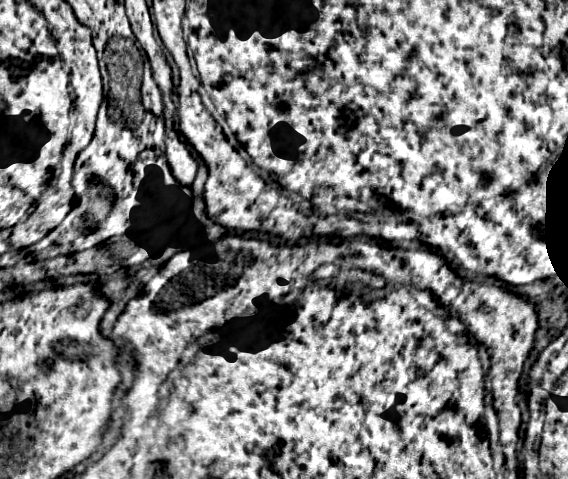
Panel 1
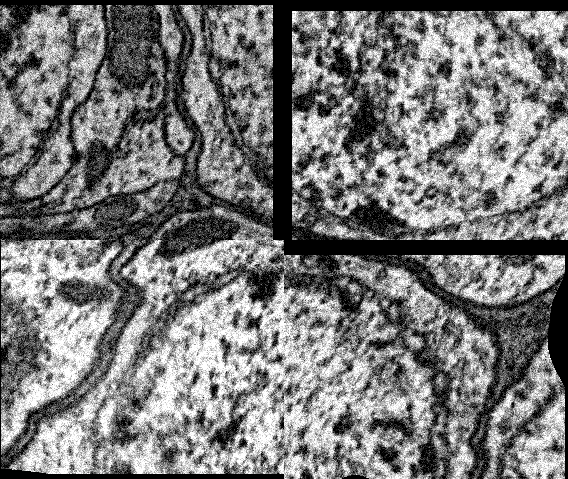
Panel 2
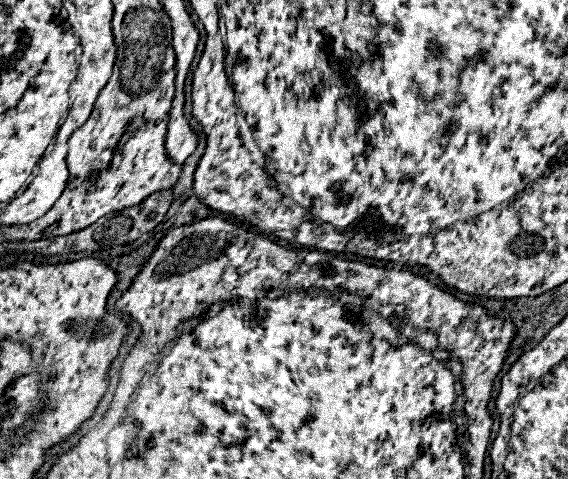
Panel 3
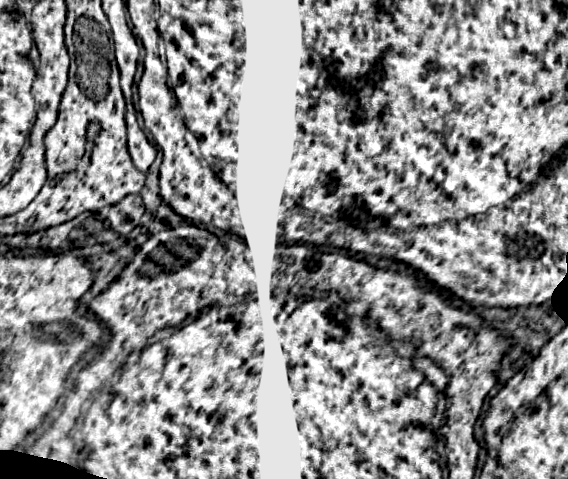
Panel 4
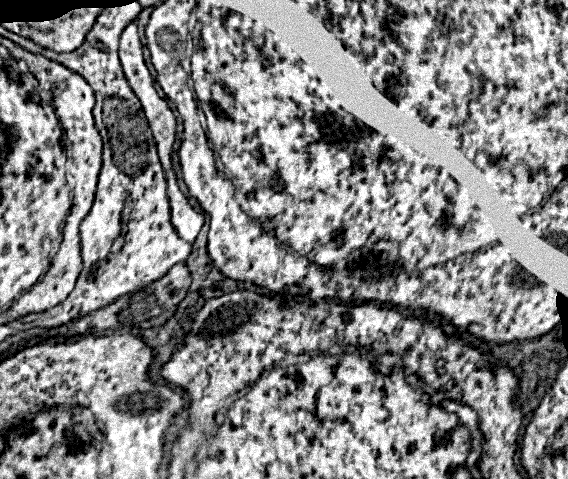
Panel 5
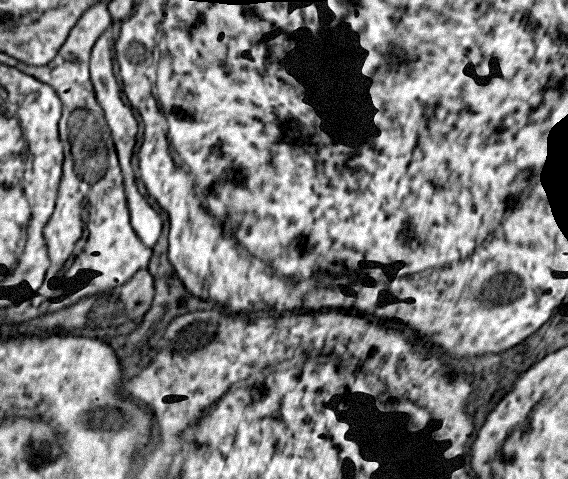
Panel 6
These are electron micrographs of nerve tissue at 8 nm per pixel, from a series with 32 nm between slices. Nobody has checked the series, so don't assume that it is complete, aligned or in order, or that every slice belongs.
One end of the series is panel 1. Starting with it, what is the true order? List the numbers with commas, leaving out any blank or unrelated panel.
1, 2, 3, 4, 5, 6

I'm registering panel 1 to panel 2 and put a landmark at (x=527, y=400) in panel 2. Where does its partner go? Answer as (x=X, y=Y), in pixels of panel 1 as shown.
(x=561, y=356)

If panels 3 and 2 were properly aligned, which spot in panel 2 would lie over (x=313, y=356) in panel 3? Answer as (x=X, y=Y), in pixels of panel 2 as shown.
(x=305, y=346)

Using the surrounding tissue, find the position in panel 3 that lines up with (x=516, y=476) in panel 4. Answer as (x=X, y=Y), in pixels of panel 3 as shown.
(x=526, y=444)

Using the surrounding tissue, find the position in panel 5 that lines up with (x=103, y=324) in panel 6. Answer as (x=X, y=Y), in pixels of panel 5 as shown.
(x=136, y=318)

